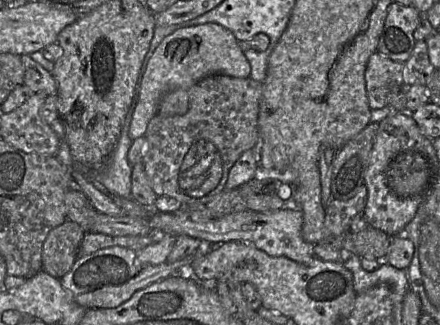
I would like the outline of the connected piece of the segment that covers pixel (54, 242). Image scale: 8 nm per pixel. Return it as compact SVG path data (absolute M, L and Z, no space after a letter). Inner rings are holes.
M66 219L52 229L42 249L42 270L55 279L61 279L72 268L84 236L84 230L77 223Z

